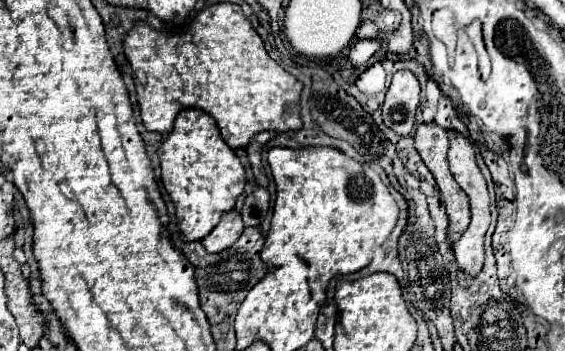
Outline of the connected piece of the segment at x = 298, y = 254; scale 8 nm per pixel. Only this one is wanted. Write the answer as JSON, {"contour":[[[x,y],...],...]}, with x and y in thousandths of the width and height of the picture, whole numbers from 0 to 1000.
{"contour":[[[485,419],[474,436],[474,464],[488,516],[488,578],[481,647],[464,709],[464,744],[478,761],[503,761],[520,738],[545,749],[545,823],[563,869],[577,869],[577,823],[588,789],[616,783],[644,766],[658,738],[662,715],[687,681],[704,630],[704,584],[676,521],[673,499],[641,470],[598,425],[588,419],[542,419],[542,425],[496,425]]]}

